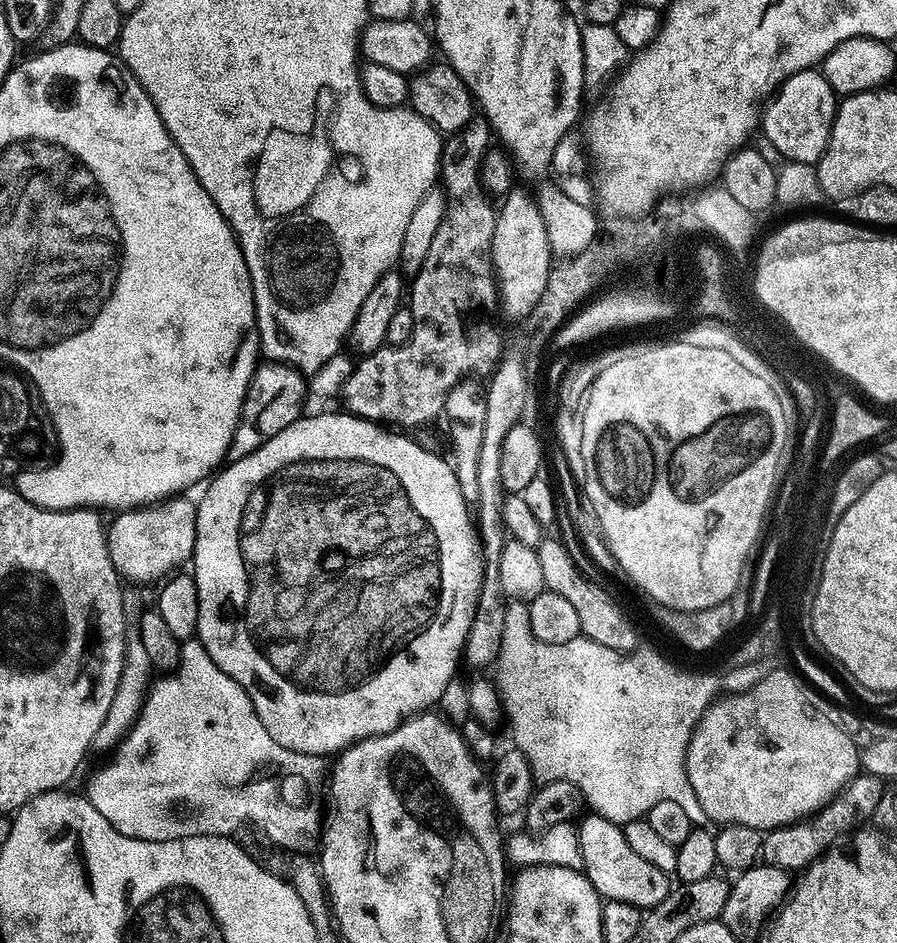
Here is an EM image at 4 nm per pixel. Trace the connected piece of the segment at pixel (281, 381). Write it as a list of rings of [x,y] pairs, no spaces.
[[[288,362],[264,363],[257,367],[252,374],[252,380],[248,383],[248,393],[244,395],[236,434],[231,446],[228,447],[229,461],[246,458],[246,454],[253,452],[259,444],[274,438],[274,434],[286,430],[286,426],[299,420],[305,411],[304,395],[309,395],[310,392],[310,384],[305,373]]]

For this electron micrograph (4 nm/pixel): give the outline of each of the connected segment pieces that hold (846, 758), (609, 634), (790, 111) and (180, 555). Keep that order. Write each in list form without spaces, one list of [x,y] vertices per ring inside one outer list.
[[[784,670],[771,672],[747,691],[737,691],[734,694],[736,696],[728,696],[725,700],[717,699],[715,702],[709,703],[708,707],[704,709],[703,716],[697,721],[696,728],[692,731],[692,741],[688,744],[686,767],[690,786],[702,806],[702,810],[706,810],[709,821],[716,823],[717,820],[717,825],[720,826],[741,824],[742,826],[750,826],[751,828],[759,828],[761,830],[784,828],[788,824],[794,824],[811,817],[813,814],[827,807],[828,804],[835,800],[848,787],[848,783],[852,781],[853,776],[857,775],[859,768],[856,767],[859,766],[860,757],[862,756],[852,741],[851,735],[847,731],[844,733],[830,717],[823,716],[804,697],[805,685],[791,671],[789,672],[784,672]]]
[[[541,539],[535,547],[538,562],[542,565],[544,587],[554,594],[562,594],[574,611],[578,613],[580,630],[585,640],[598,642],[598,646],[610,646],[612,650],[628,652],[637,647],[636,628],[624,617],[624,612],[612,601],[612,596],[604,588],[599,588],[585,573],[580,571],[574,558],[568,553],[563,539]]]
[[[809,70],[794,74],[780,85],[763,109],[763,139],[774,142],[785,161],[815,165],[828,145],[837,107],[837,93],[833,92],[823,71]]]
[[[169,498],[151,506],[124,510],[106,528],[108,553],[125,581],[152,584],[171,577],[179,564],[187,565],[196,545],[196,504],[188,498]]]

